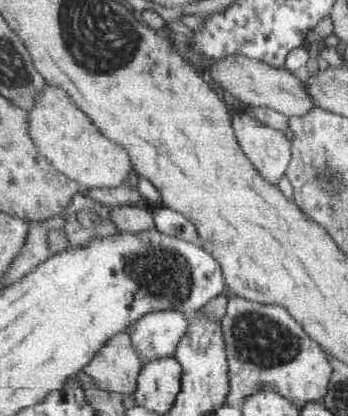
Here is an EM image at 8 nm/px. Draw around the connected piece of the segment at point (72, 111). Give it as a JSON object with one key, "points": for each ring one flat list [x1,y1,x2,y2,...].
{"points":[[44,88,44,94,30,111,29,122,30,133,41,154,62,174,88,188,120,186,135,172,129,150,101,134,84,110,72,104,72,99,60,88]]}

